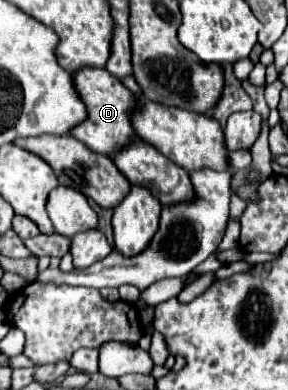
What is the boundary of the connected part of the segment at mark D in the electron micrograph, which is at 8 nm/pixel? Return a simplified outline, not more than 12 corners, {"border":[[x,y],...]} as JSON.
{"border":[[108,70],[72,82],[88,116],[70,134],[112,156],[134,136],[136,96]]}

